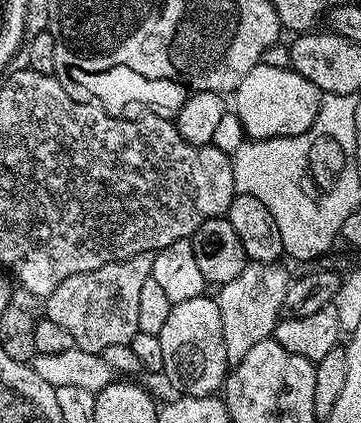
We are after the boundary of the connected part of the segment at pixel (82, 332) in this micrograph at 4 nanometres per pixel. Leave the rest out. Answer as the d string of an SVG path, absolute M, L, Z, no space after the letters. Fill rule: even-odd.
M143 252L127 260L115 260L98 270L70 274L43 301L43 315L50 322L58 322L69 333L75 347L87 352L103 354L106 346L131 344L138 326L138 301L146 281L152 279L153 253Z

